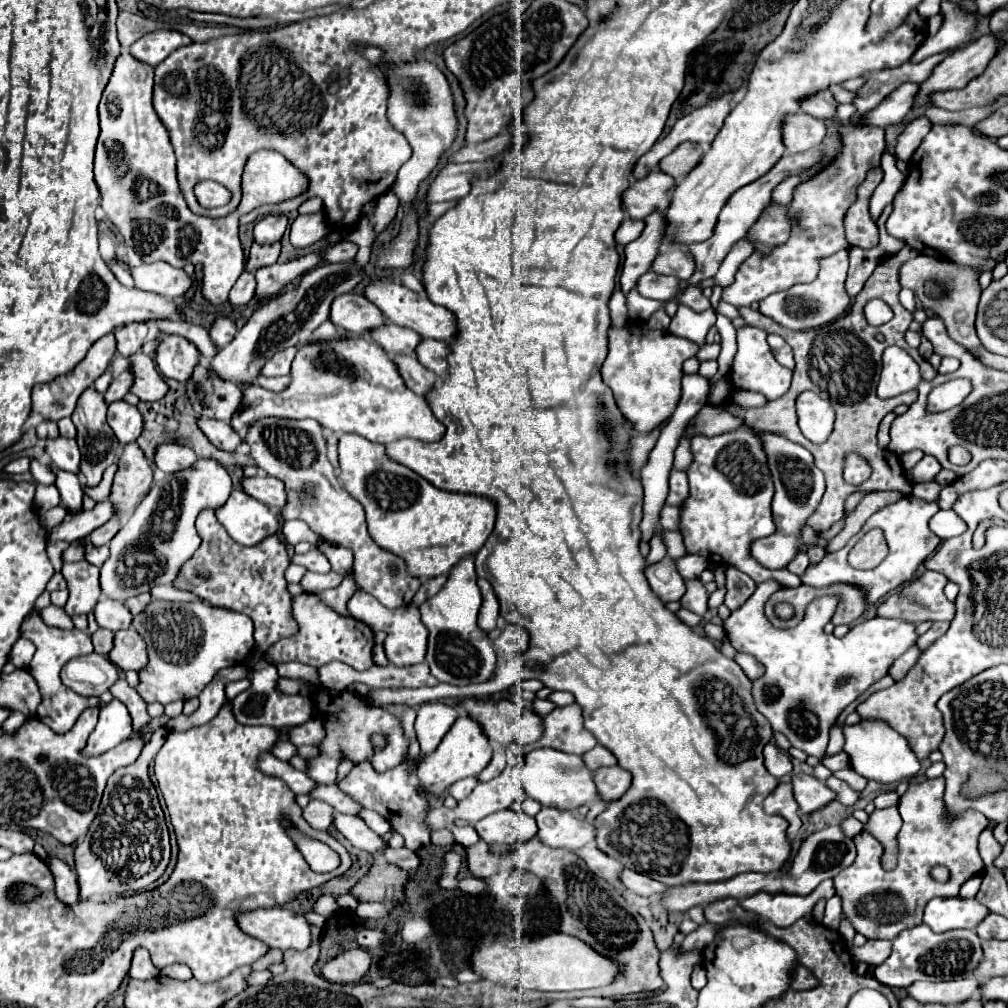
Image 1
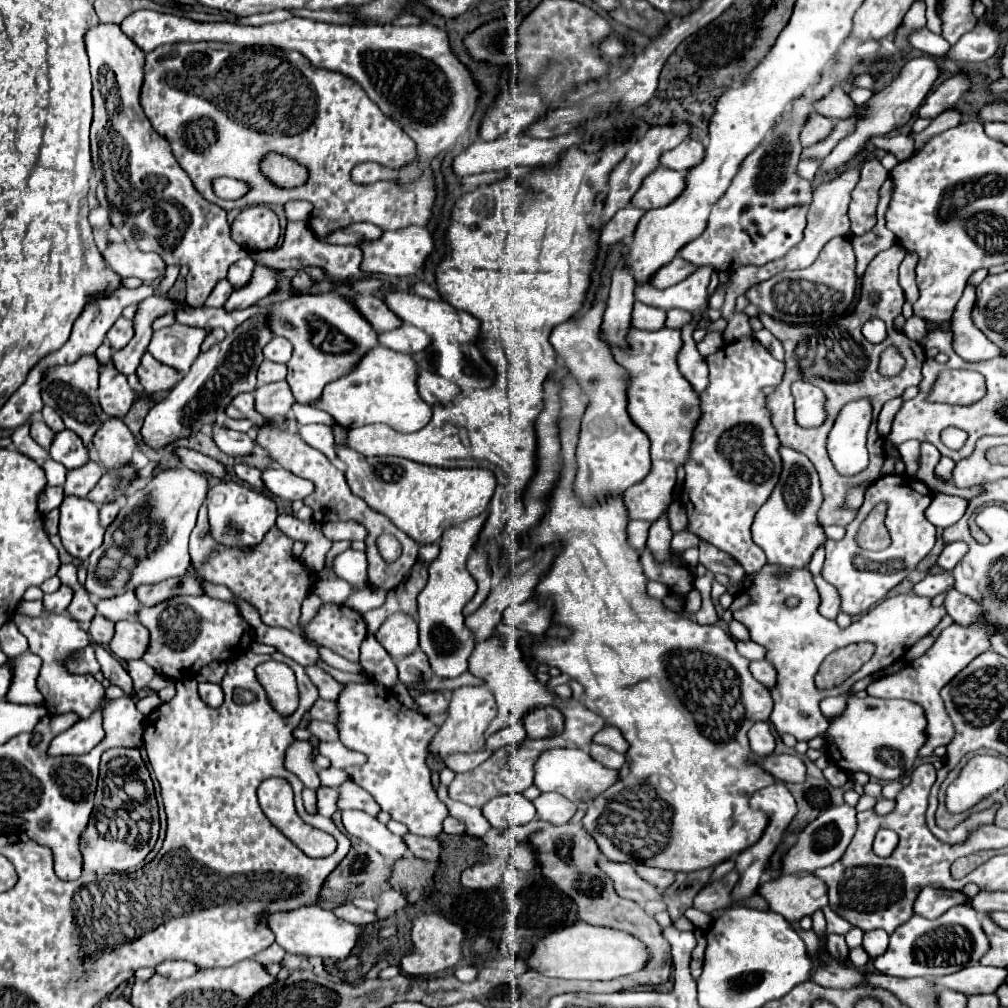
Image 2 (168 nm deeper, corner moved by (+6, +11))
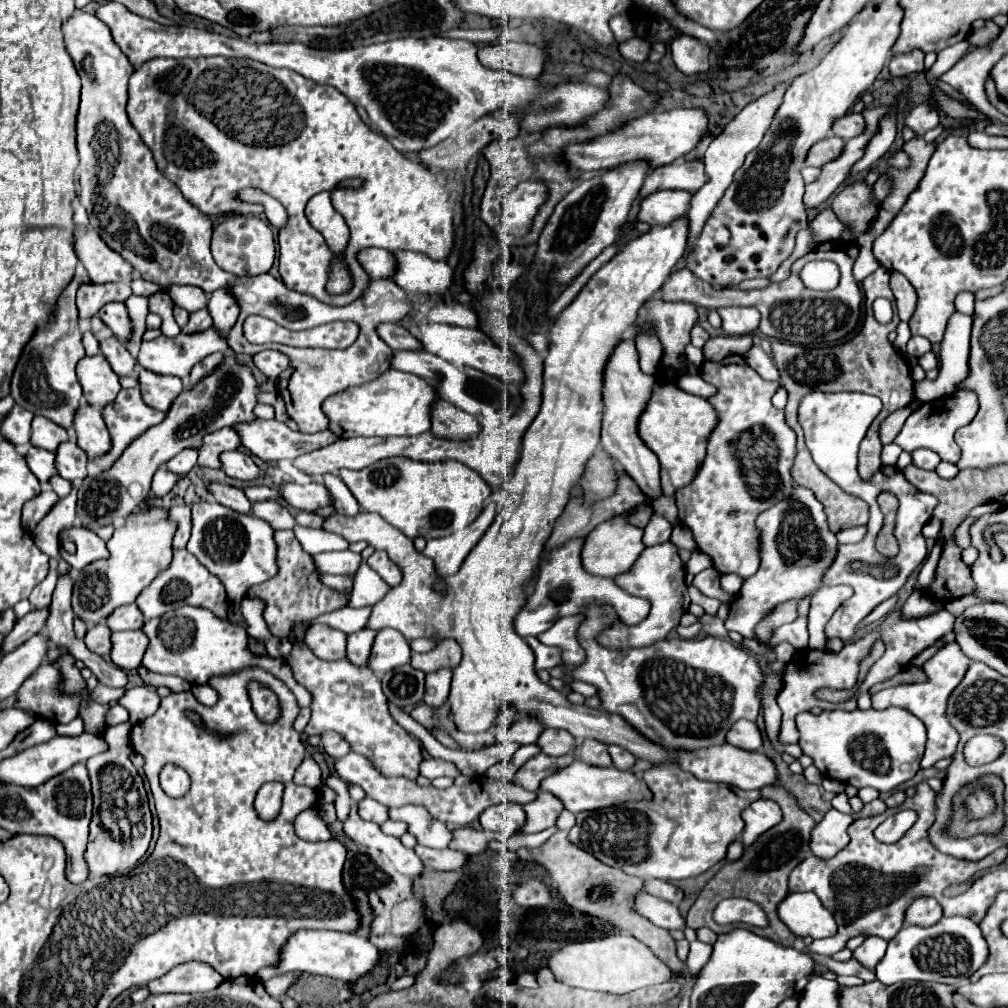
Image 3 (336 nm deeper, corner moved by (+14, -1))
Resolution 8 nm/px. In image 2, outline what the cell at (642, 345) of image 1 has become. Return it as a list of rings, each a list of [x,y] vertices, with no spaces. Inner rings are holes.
[[[638,328],[630,330],[630,352],[618,352],[618,348],[612,348],[614,358],[618,360],[618,364],[624,364],[624,368],[630,372],[632,380],[630,380],[630,404],[628,404],[628,412],[630,418],[634,420],[634,424],[638,428],[642,428],[650,442],[652,442],[652,472],[646,476],[646,480],[642,480],[642,484],[636,484],[632,488],[628,488],[622,498],[628,510],[630,518],[636,520],[648,520],[654,522],[654,518],[658,518],[662,514],[662,510],[668,506],[670,500],[670,488],[674,488],[676,484],[676,468],[686,464],[686,460],[690,458],[690,444],[692,444],[692,432],[702,416],[702,408],[700,408],[700,394],[692,388],[692,384],[678,372],[678,364],[676,364],[676,356],[682,348],[682,338],[680,338],[680,330],[670,330],[670,328],[662,328],[658,332],[644,332]]]

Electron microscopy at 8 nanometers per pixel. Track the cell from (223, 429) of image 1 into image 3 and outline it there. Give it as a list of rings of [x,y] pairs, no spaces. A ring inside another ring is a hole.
[[[230,450],[230,452],[222,452],[220,456],[222,462],[222,470],[236,480],[254,480],[258,478],[260,470],[258,466],[252,462],[252,458],[240,450]]]

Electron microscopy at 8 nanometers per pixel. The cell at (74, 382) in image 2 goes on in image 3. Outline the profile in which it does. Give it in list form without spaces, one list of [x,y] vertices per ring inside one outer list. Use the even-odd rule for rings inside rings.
[[[76,274],[70,286],[62,292],[62,296],[58,298],[54,322],[50,326],[40,328],[34,334],[34,338],[26,344],[12,376],[12,398],[16,400],[16,404],[30,410],[32,414],[50,418],[58,426],[66,428],[70,434],[74,430],[74,412],[78,410],[82,398],[82,386],[78,384],[76,364],[78,360],[82,360],[82,356],[86,356],[82,346],[82,332],[78,326],[78,310],[74,304],[76,290],[82,286],[80,280],[80,274]]]

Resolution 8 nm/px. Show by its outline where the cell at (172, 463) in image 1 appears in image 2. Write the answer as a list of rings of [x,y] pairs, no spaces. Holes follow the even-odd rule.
[[[178,448],[176,454],[180,456],[182,464],[194,472],[200,472],[200,474],[210,474],[210,476],[216,476],[216,478],[224,478],[226,476],[226,466],[222,466],[218,460],[214,458],[208,458],[200,452],[194,452],[194,450],[188,450],[188,448]]]

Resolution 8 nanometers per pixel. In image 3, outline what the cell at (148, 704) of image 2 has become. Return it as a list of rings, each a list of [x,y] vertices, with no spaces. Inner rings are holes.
[[[114,704],[108,712],[108,726],[114,726],[114,724],[120,724],[120,722],[126,722],[130,718],[130,712],[120,706],[120,704]]]

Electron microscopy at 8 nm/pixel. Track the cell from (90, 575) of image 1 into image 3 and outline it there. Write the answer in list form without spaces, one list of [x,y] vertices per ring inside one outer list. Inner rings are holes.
[[[40,608],[40,610],[32,610],[28,612],[24,618],[20,618],[14,626],[14,630],[10,634],[6,634],[4,640],[4,652],[10,652],[14,648],[18,648],[20,644],[24,644],[26,640],[30,640],[32,636],[36,636],[38,632],[42,632],[46,628],[46,616],[48,616],[48,608]]]

